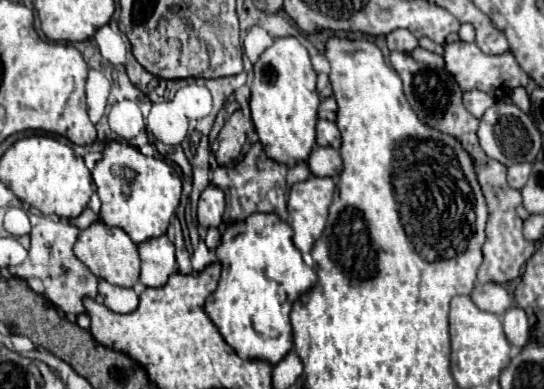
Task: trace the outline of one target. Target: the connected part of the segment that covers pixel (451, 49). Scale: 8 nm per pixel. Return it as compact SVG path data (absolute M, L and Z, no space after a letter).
M458 40L454 44L444 46L444 60L446 60L448 72L454 76L454 80L462 88L462 92L482 90L482 92L490 94L492 98L500 98L500 96L512 92L514 88L528 84L528 74L518 66L518 62L514 60L514 56L510 52L504 56L488 56L488 54L480 52L480 48L474 42L466 44L466 42Z

